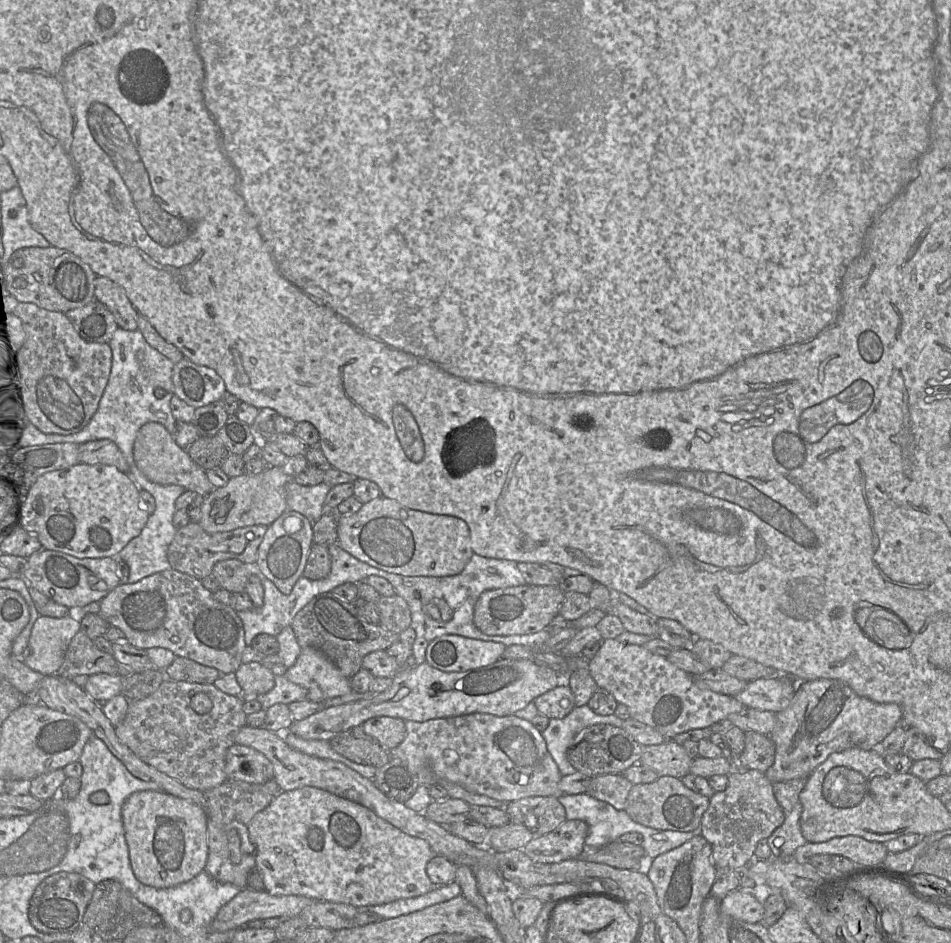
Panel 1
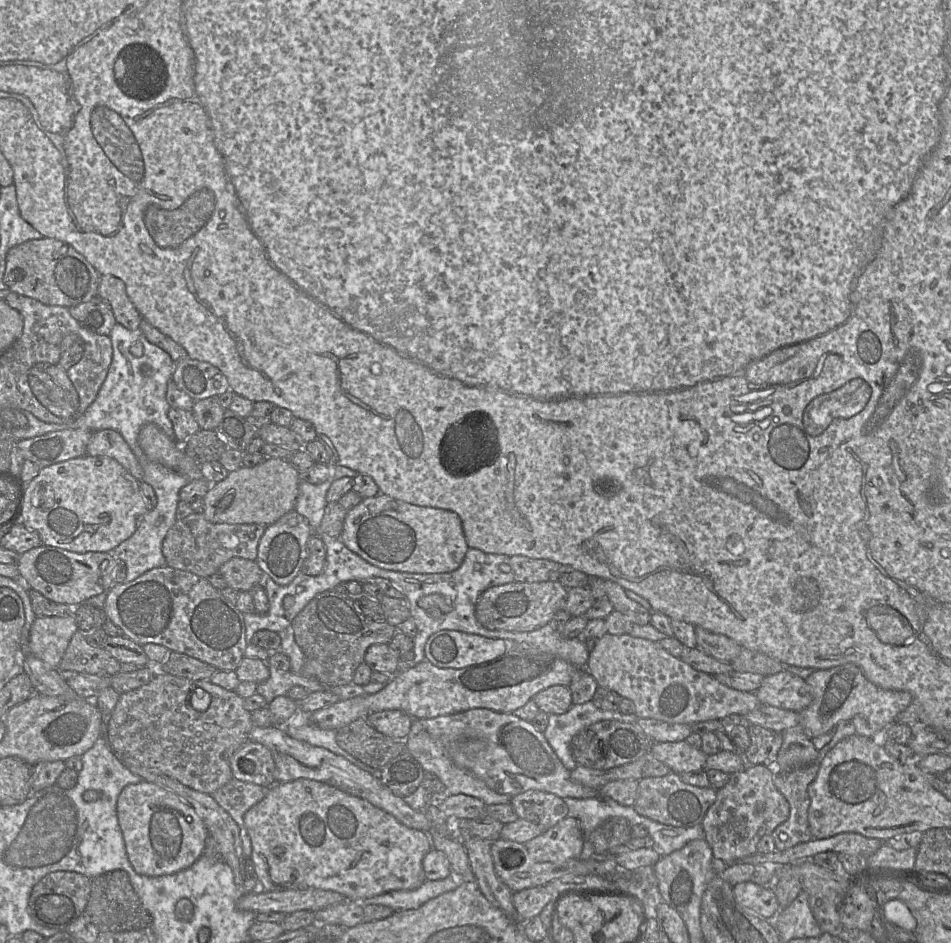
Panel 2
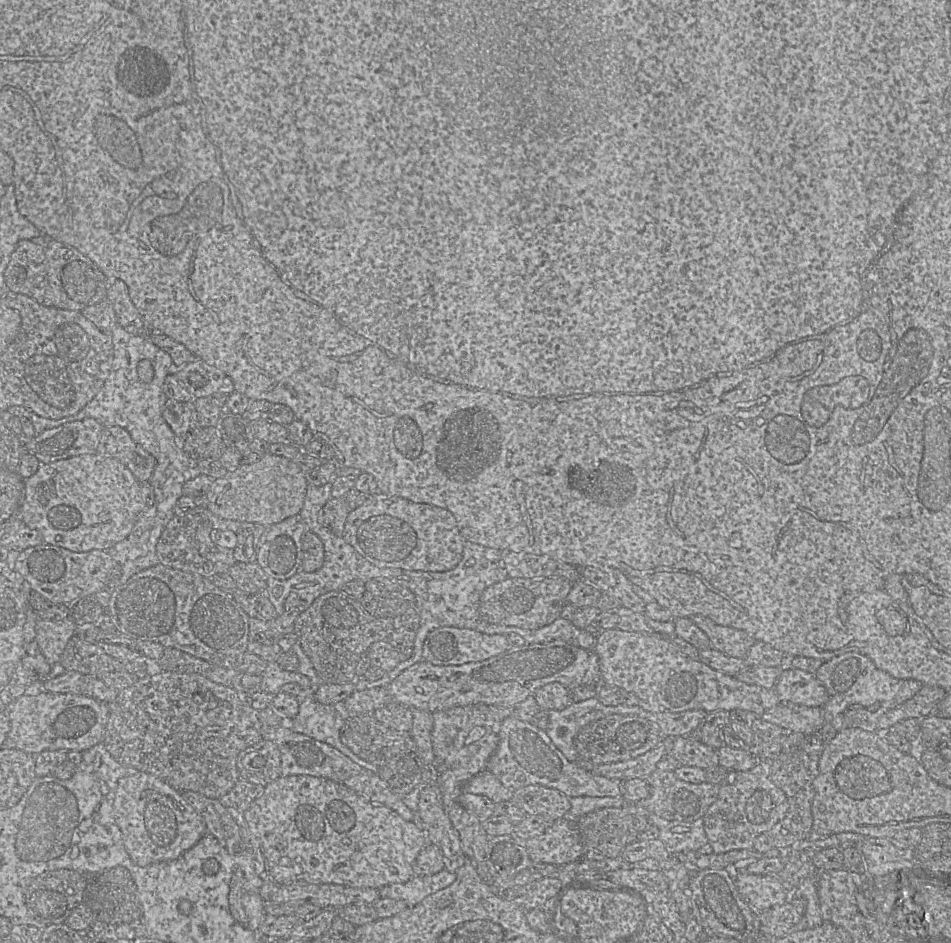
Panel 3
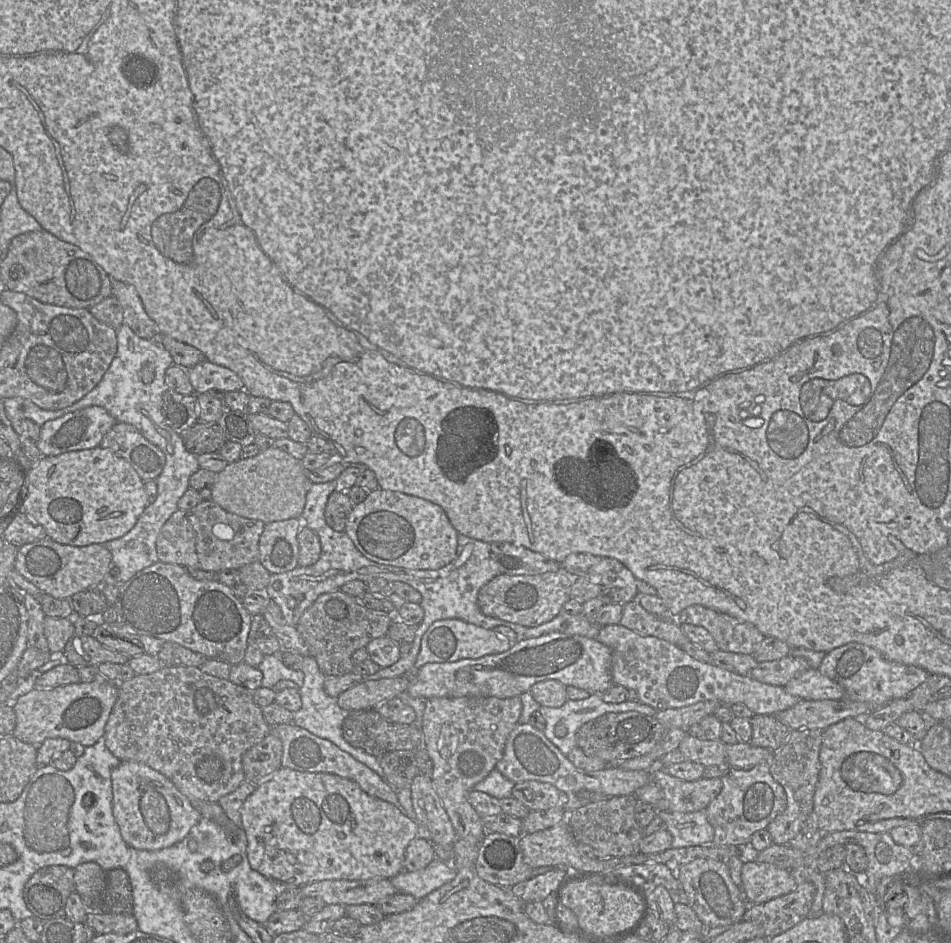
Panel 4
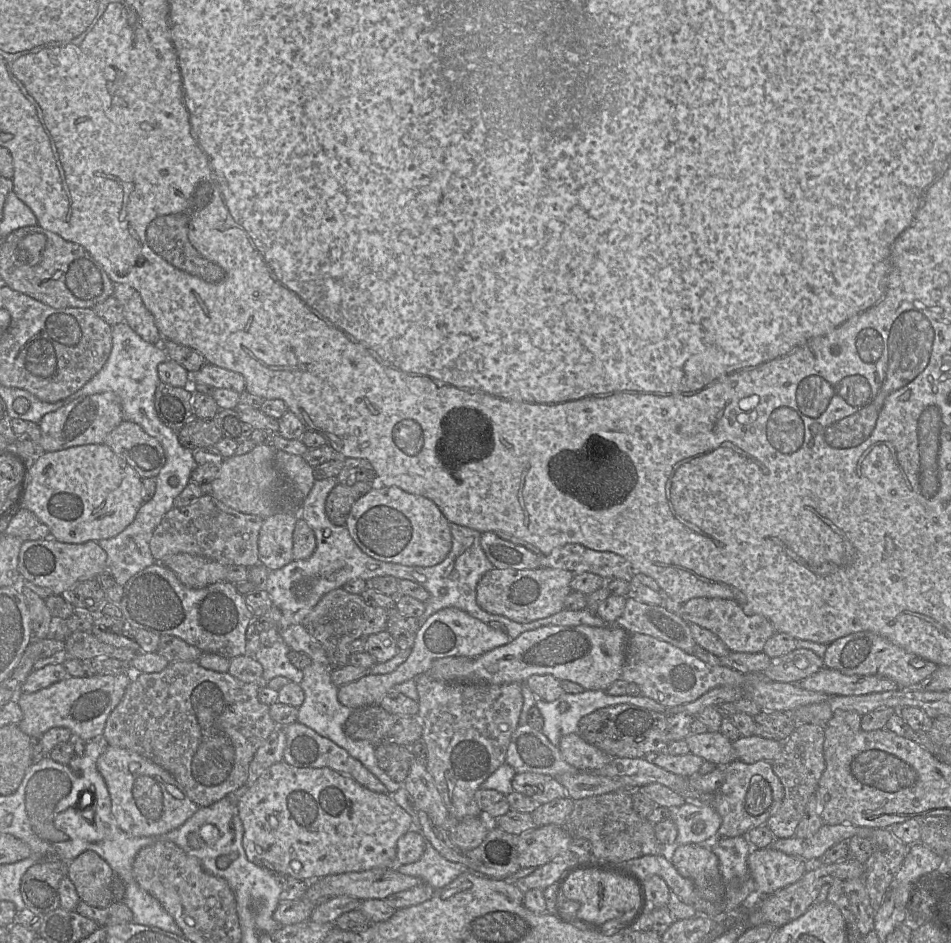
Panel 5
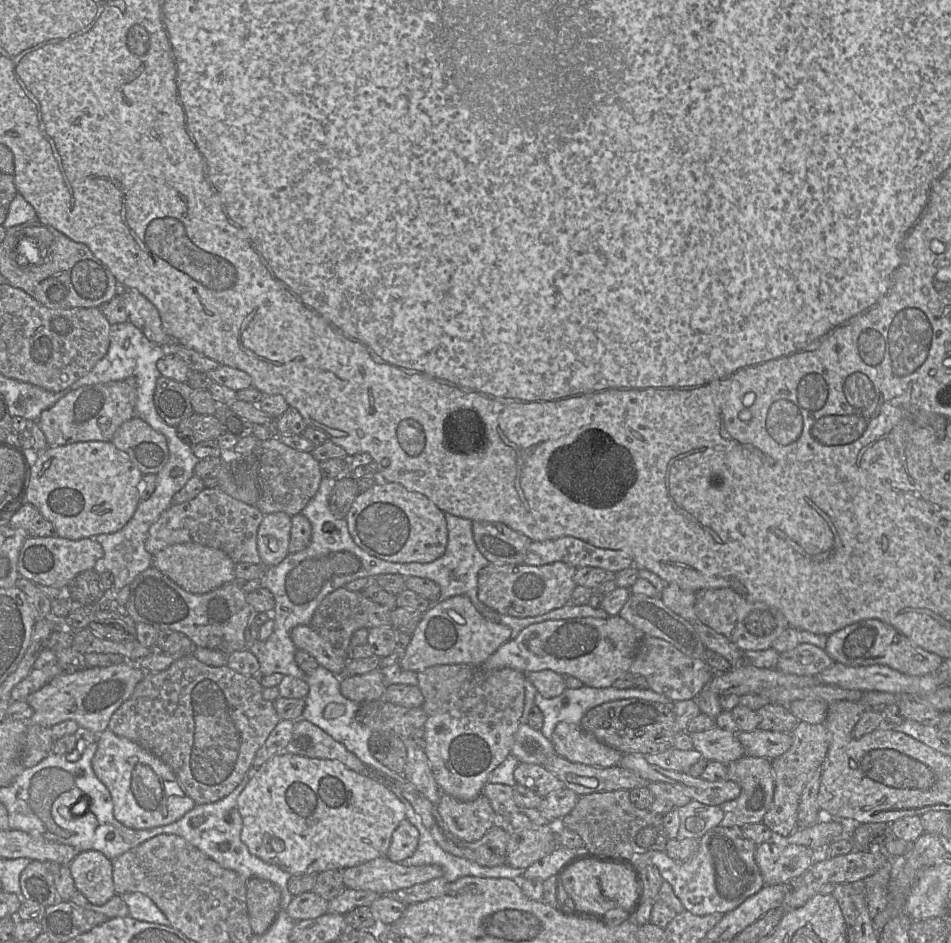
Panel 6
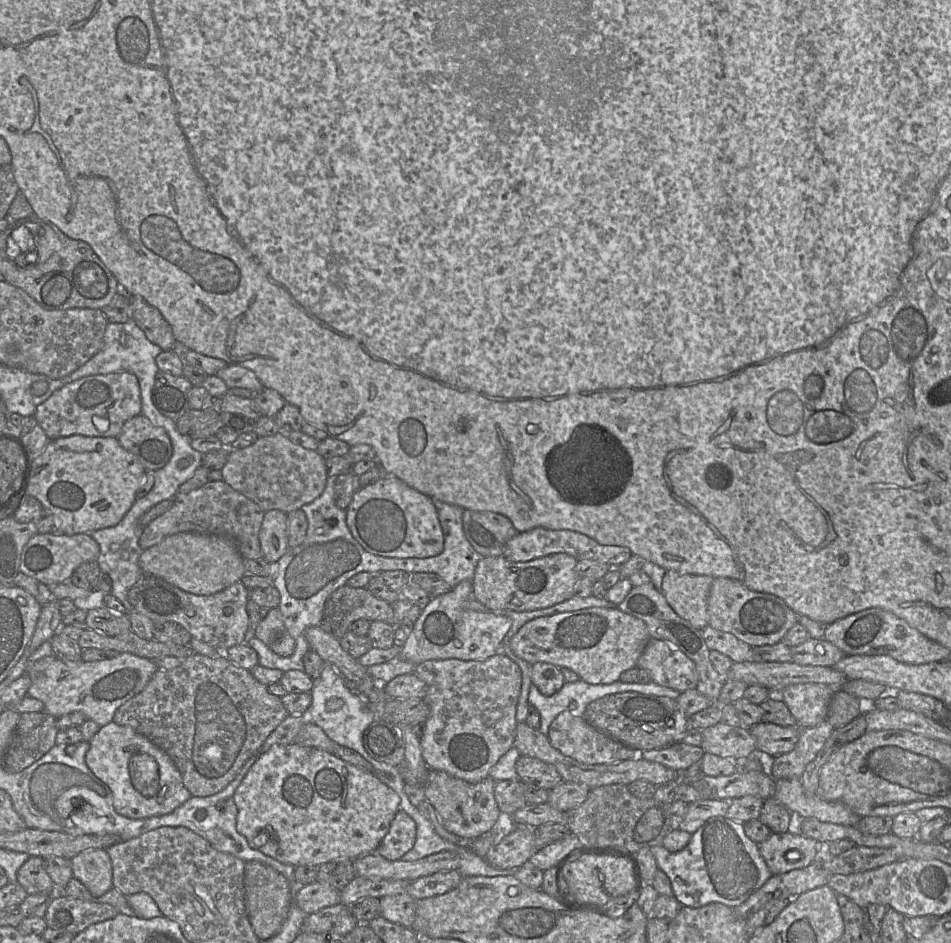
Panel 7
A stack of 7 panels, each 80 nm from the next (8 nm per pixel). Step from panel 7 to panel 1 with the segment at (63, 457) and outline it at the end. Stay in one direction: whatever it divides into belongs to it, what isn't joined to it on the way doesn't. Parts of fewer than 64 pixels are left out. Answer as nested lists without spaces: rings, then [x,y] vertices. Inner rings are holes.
[[[77,463],[66,469],[40,475],[27,490],[22,508],[21,526],[34,534],[43,549],[62,552],[76,558],[116,557],[145,527],[149,513],[142,505],[141,488],[113,465]]]

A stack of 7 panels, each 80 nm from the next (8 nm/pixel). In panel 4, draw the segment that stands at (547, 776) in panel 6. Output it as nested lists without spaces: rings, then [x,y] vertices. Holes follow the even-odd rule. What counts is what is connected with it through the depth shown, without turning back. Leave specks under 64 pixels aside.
[[[523,781],[514,784],[512,796],[531,811],[550,808],[565,808],[568,795],[552,784],[538,781]]]

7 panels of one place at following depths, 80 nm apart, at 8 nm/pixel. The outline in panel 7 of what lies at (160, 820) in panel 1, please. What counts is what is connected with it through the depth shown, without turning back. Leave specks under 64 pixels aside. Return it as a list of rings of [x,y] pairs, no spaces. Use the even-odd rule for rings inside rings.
[[[111,721],[98,730],[89,744],[85,762],[110,788],[113,807],[118,814],[131,819],[166,815],[192,797],[171,758],[131,727]]]

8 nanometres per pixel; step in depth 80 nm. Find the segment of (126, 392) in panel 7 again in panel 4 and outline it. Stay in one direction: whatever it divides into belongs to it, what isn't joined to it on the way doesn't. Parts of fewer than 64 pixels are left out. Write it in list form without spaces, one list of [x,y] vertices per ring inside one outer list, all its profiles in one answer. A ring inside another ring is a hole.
[[[89,406],[44,423],[36,445],[43,456],[57,456],[66,452],[95,448],[100,446],[104,435],[115,423],[116,420],[103,407]]]

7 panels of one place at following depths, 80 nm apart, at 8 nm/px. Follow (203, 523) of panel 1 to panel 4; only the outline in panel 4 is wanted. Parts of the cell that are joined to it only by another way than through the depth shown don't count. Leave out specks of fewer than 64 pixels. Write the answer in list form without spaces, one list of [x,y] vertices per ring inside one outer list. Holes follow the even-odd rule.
[[[271,446],[256,456],[228,463],[217,473],[211,500],[228,512],[264,523],[300,518],[310,484],[301,460]]]

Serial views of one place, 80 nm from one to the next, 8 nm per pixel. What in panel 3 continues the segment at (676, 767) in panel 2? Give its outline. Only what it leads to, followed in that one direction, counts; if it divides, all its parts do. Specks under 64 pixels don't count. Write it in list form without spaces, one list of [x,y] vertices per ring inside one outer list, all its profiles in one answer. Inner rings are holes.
[[[689,735],[675,737],[670,754],[684,766],[707,770],[719,765],[717,750],[701,741],[693,740]]]

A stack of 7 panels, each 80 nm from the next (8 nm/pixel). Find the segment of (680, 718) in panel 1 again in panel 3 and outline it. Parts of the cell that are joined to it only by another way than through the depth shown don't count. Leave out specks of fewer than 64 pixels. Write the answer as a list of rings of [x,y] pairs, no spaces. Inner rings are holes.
[[[617,627],[604,630],[597,636],[594,652],[599,660],[602,684],[617,686],[634,693],[639,699],[638,705],[649,712],[682,712],[701,709],[711,713],[716,710],[730,712],[742,709],[750,712],[754,717],[761,716],[767,710],[782,703],[774,688],[747,684],[734,676],[714,670],[700,660],[683,655],[668,638],[661,635],[624,631]]]

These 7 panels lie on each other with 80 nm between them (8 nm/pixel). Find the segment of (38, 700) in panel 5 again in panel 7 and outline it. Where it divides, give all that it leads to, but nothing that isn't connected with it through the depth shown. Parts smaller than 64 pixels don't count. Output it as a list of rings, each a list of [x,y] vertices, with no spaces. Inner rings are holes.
[[[127,652],[98,661],[62,661],[54,654],[41,658],[27,666],[26,674],[31,679],[28,696],[40,700],[44,704],[44,712],[56,718],[64,714],[79,711],[86,719],[93,720],[100,727],[113,720],[116,710],[126,701],[141,692],[152,675],[158,670],[154,660]]]

